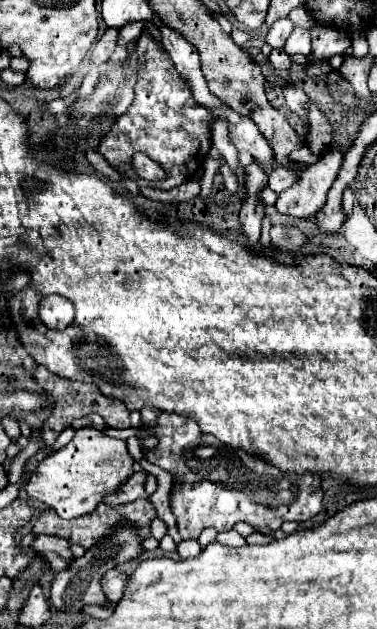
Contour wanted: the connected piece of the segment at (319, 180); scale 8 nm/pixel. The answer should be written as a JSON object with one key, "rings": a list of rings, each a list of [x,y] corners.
{"rings":[[[342,151],[324,153],[322,159],[310,165],[290,189],[280,193],[276,201],[278,213],[292,215],[292,217],[304,217],[304,219],[314,217],[318,209],[324,207],[326,191],[332,187],[340,171],[342,159],[344,159]]]}

